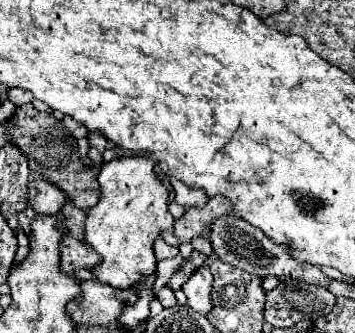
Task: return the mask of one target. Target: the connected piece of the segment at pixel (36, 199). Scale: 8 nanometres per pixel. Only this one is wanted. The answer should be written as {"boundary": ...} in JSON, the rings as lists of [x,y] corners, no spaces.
{"boundary":[[[43,179],[31,181],[29,205],[35,209],[37,215],[59,215],[63,203],[65,203],[65,193],[61,193],[61,189]]]}

